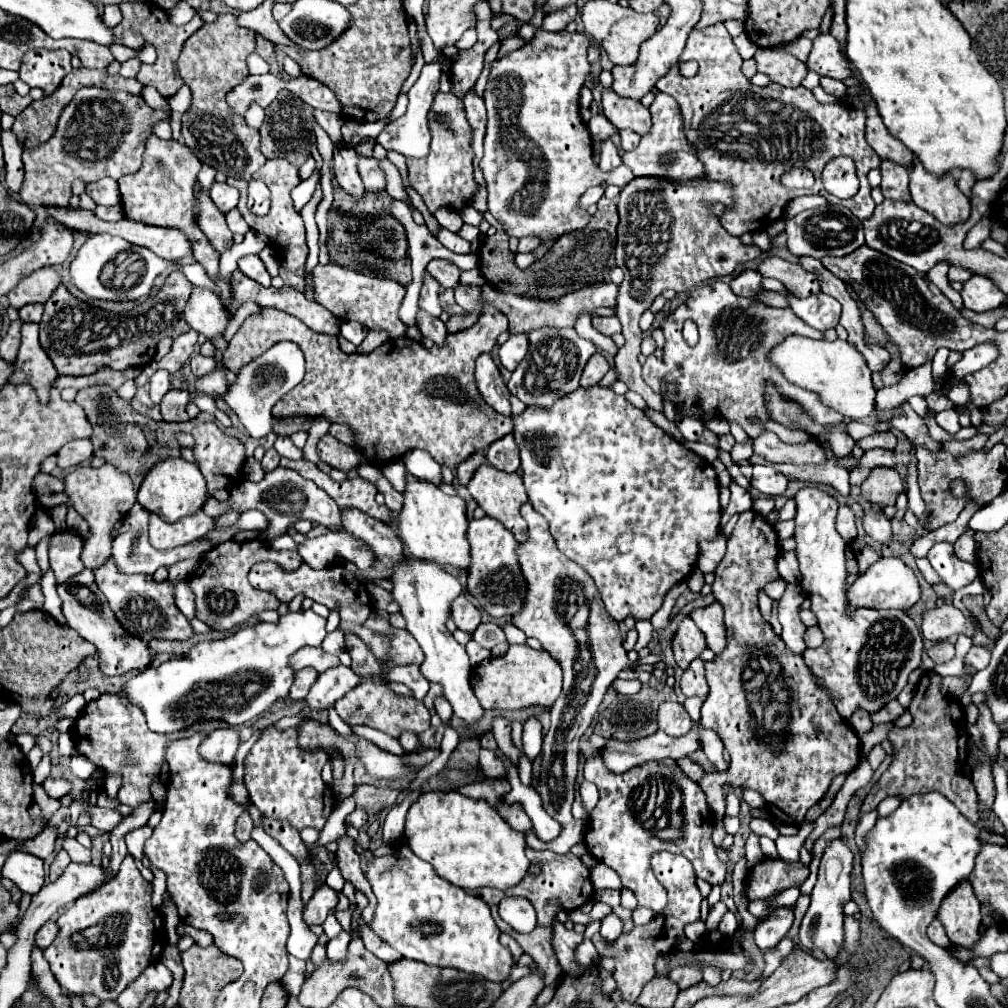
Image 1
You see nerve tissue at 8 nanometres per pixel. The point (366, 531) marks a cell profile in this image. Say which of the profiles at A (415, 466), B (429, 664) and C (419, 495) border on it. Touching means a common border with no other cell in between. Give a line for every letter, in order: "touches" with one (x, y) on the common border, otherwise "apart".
A: apart
B: touches (398, 561)
C: touches (398, 537)

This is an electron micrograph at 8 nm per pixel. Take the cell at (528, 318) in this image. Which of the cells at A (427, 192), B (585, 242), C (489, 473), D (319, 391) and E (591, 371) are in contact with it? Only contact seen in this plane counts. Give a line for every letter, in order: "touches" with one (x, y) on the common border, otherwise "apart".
A: apart
B: touches (540, 299)
C: apart
D: touches (501, 312)
E: apart

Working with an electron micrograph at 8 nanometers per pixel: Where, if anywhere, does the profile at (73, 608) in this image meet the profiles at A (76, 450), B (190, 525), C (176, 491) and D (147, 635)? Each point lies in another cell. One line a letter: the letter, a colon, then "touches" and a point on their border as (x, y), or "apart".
A: apart
B: apart
C: apart
D: touches (113, 612)

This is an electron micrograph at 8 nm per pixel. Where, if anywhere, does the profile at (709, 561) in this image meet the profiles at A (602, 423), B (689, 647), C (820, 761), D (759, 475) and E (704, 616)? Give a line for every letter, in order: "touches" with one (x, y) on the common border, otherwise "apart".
A: touches (699, 547)
B: apart
C: touches (723, 556)
D: apart
E: apart

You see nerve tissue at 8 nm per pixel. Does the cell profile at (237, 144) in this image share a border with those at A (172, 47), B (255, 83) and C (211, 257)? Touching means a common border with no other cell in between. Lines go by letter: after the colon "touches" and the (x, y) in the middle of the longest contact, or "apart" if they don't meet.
A: touches (180, 53)
B: touches (226, 101)
C: touches (192, 151)

